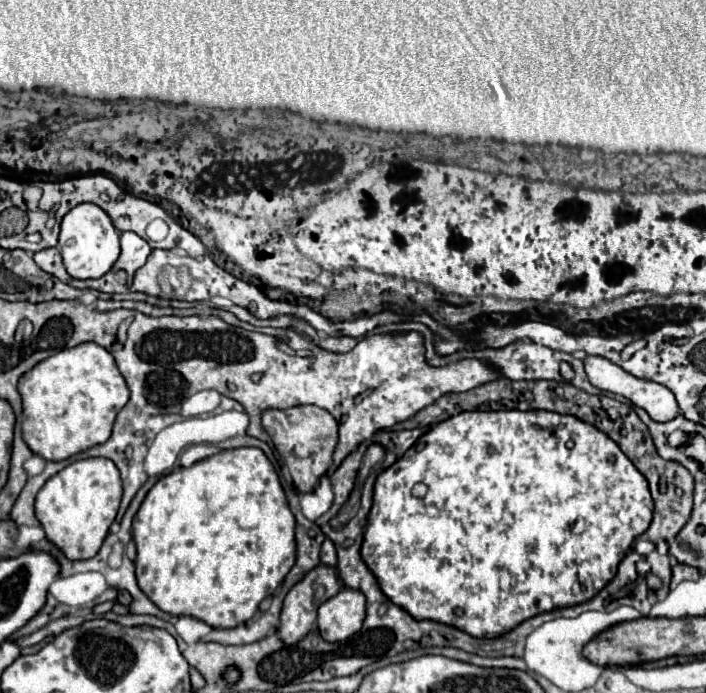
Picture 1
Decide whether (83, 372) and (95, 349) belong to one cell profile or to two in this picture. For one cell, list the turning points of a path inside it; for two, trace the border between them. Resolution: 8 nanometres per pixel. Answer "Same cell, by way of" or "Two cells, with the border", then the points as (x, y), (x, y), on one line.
Same cell, by way of (79, 371)

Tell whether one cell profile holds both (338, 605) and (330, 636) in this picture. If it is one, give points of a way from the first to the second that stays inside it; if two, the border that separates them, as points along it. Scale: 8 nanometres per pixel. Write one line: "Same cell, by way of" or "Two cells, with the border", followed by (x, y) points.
Same cell, by way of (343, 632)

